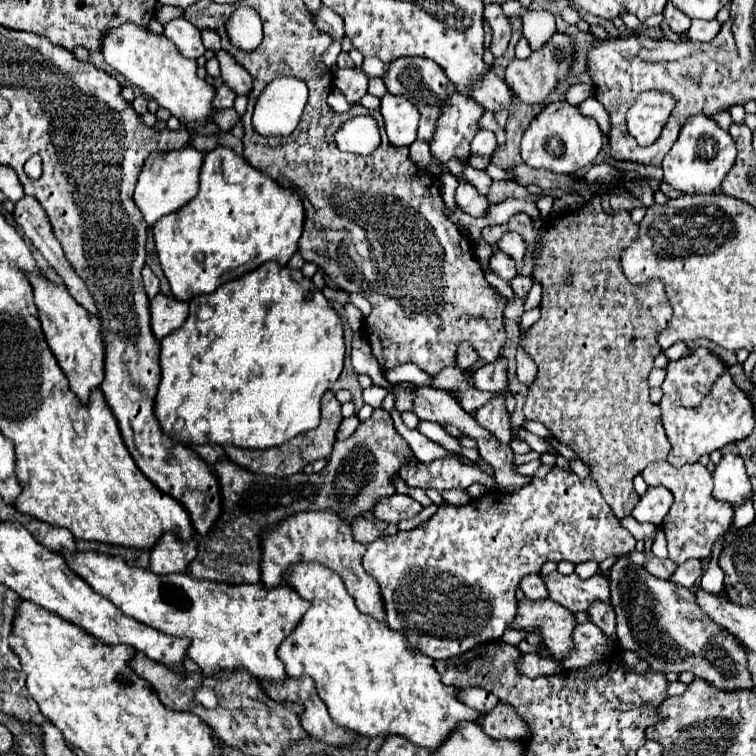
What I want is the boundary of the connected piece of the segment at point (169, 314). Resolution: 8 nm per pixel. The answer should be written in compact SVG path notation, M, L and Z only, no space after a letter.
M156 294L150 300L150 328L156 340L162 340L168 332L176 330L188 316L186 302L178 302L164 294Z

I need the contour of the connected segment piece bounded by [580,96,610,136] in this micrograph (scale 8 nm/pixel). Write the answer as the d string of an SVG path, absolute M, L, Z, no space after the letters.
M586 98L582 104L580 104L580 112L584 112L584 116L592 116L598 120L600 124L600 130L604 136L608 136L608 128L610 128L610 120L608 120L608 114L604 112L604 106L594 98Z

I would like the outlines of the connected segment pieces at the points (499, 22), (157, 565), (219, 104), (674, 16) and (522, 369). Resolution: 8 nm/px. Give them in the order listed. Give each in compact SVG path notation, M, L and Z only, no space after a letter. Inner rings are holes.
M486 4L484 6L484 18L488 20L490 28L492 28L492 44L490 44L490 50L496 58L500 58L506 48L508 48L508 42L510 42L510 22L508 18L504 16L502 8L496 6L496 4Z
M172 532L160 536L160 540L150 548L150 570L156 574L188 572L188 562L196 556L196 540L180 540Z
M218 86L216 88L216 96L214 96L214 100L212 100L212 108L214 110L220 110L220 108L232 108L234 106L234 98L236 98L236 94L228 88L228 86Z
M672 2L666 4L666 8L664 8L664 18L666 18L666 22L670 24L672 32L676 32L676 34L680 34L680 36L688 36L690 20L688 20L688 16L684 16L684 12L680 12L678 8L674 8Z
M518 344L518 350L516 350L516 362L518 362L518 368L516 368L516 374L518 374L518 380L524 384L524 386L532 386L534 380L536 380L536 374L538 374L538 368L534 364L534 360L526 354L526 350L522 348L522 344Z

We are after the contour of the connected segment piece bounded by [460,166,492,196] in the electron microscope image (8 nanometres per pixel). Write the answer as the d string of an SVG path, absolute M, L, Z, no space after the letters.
M466 166L466 168L462 170L460 179L470 182L470 184L478 190L478 194L482 194L482 196L488 194L488 188L490 188L490 184L492 184L492 178L488 176L488 172L484 172L484 170L474 170L472 166Z

